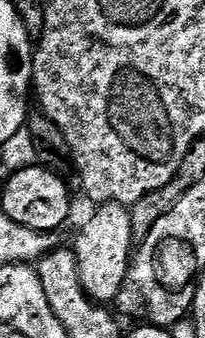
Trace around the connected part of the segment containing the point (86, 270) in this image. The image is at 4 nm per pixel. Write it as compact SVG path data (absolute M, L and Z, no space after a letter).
M102 204L86 222L78 243L72 246L77 256L80 268L81 283L85 291L99 304L113 303L123 287L132 261L132 251L136 246L136 239L132 230L131 211L125 206L117 204Z

